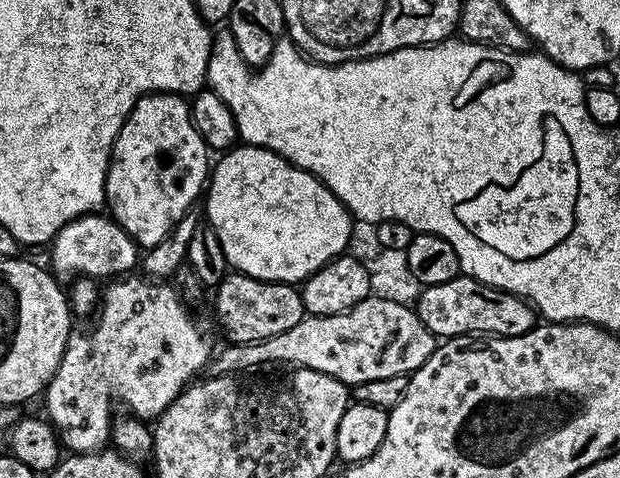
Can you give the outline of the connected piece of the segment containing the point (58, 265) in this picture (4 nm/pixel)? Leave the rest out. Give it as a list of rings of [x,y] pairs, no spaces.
[[[96,212],[87,213],[84,217],[77,217],[54,235],[51,242],[53,250],[49,253],[50,263],[48,262],[48,264],[58,278],[92,277],[102,279],[101,277],[109,277],[105,279],[113,279],[138,268],[138,245],[127,235],[127,231],[123,231],[123,227],[119,227],[119,223],[113,220],[112,216],[101,216],[100,212]]]

